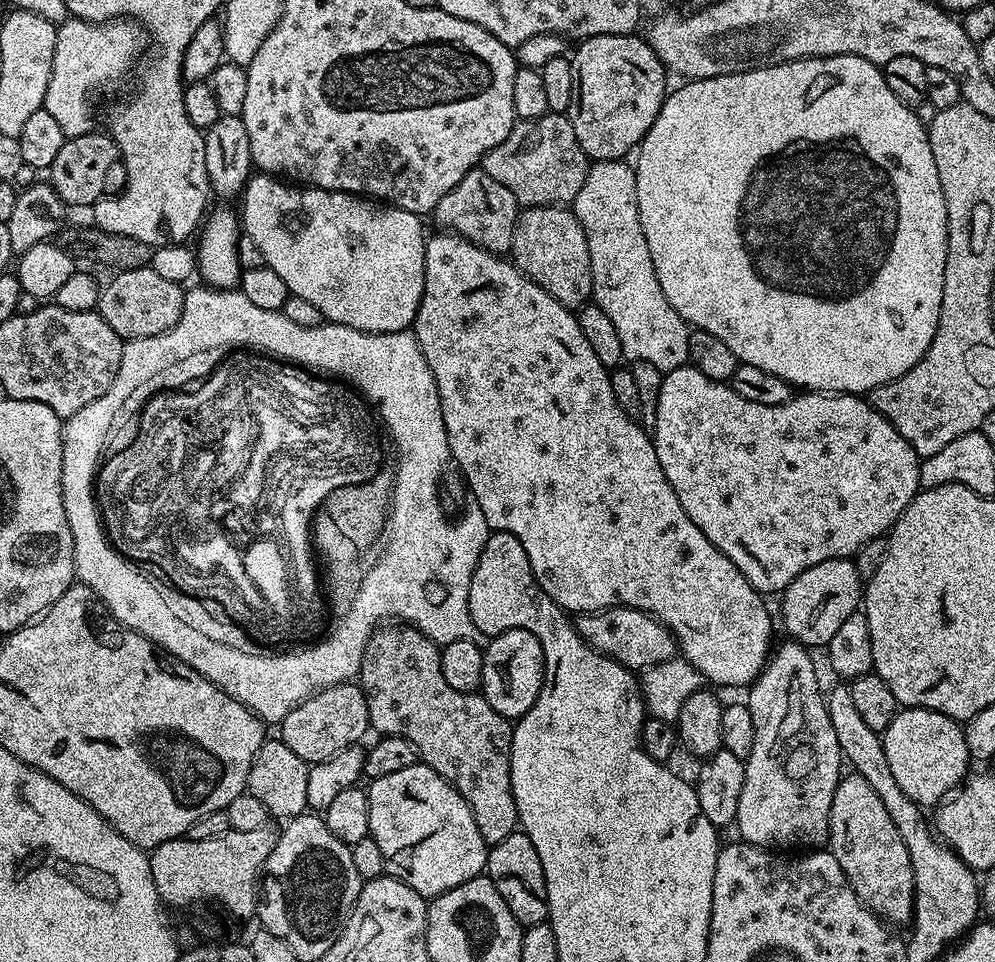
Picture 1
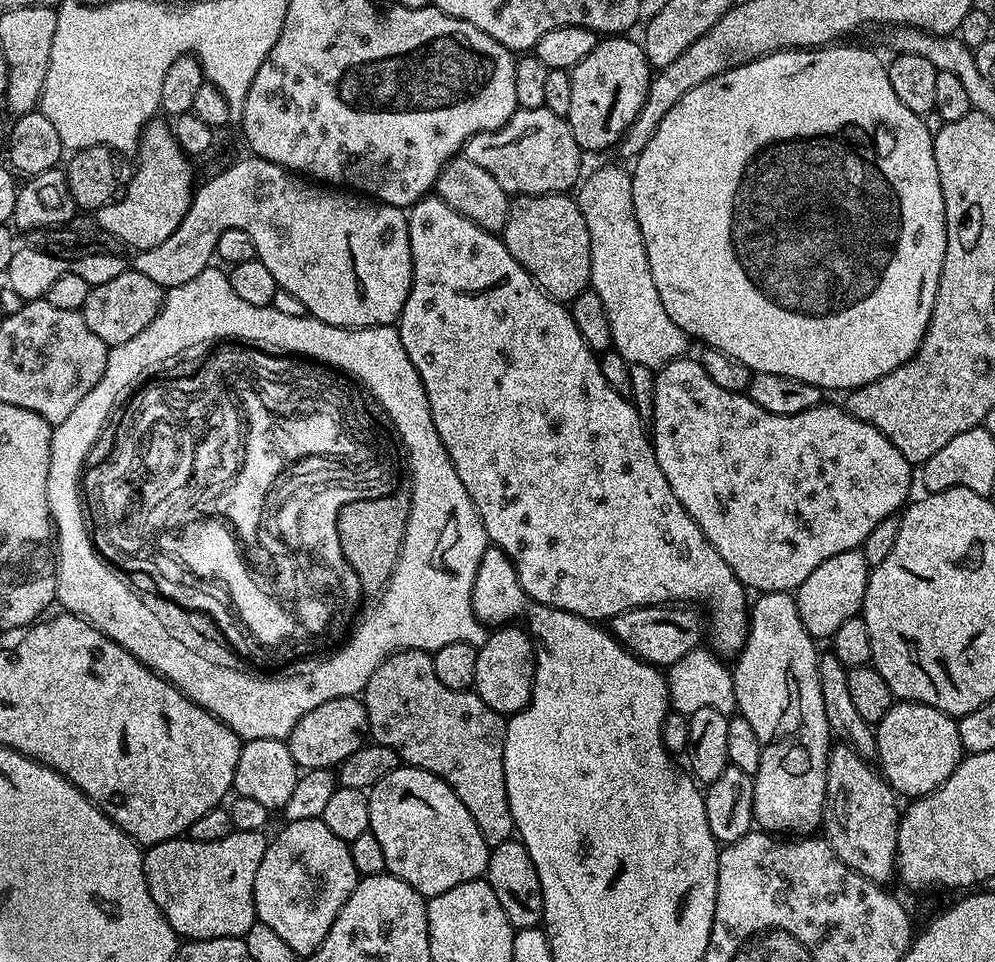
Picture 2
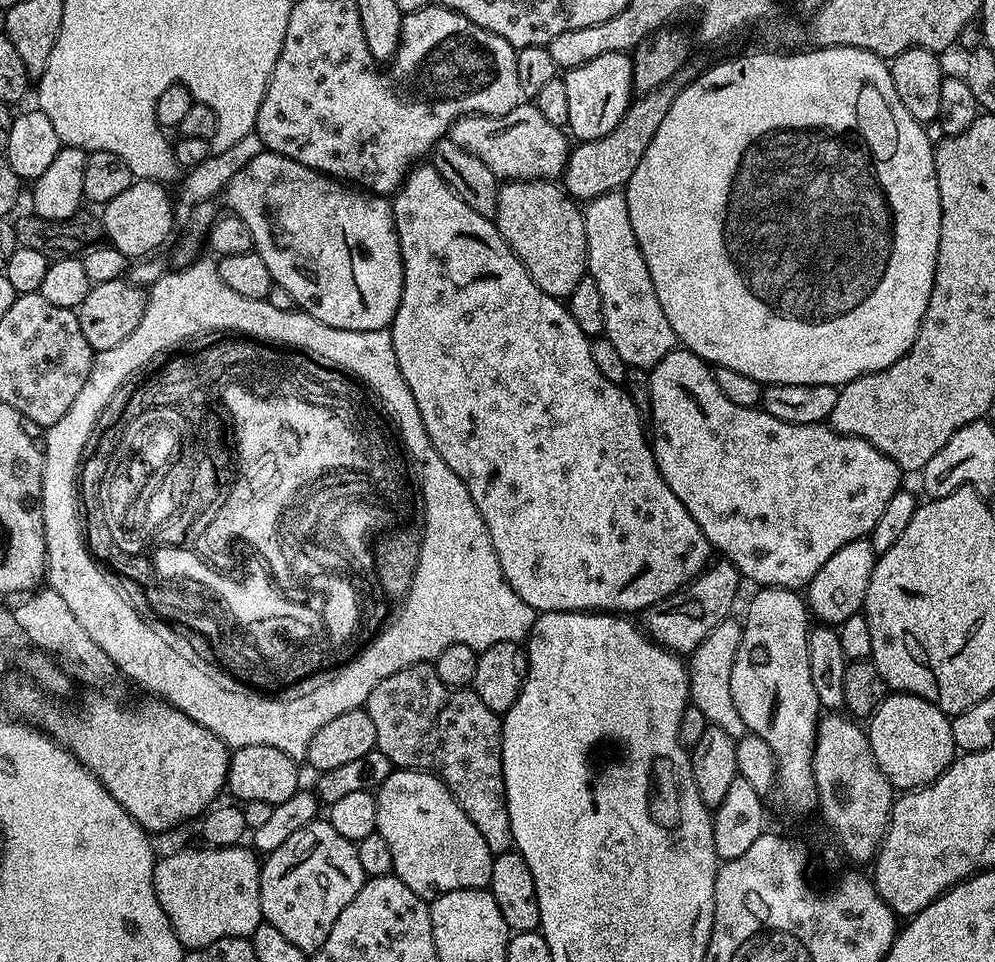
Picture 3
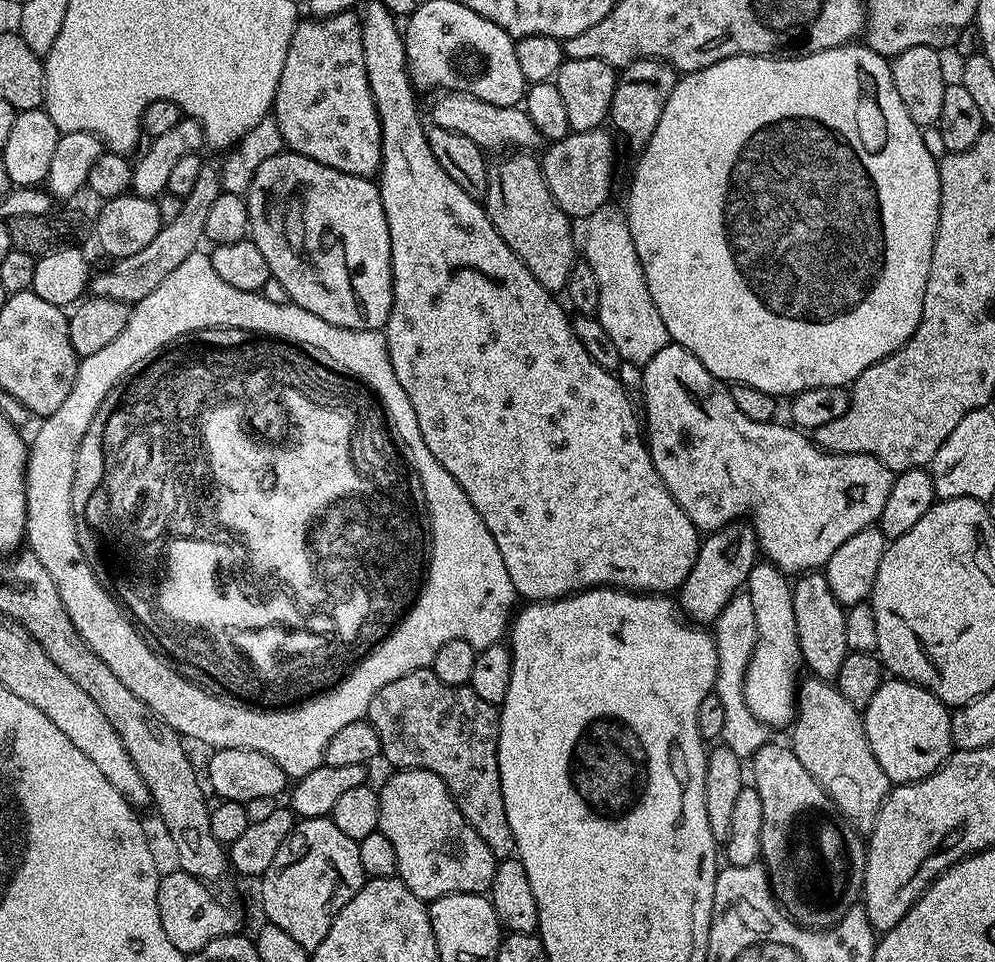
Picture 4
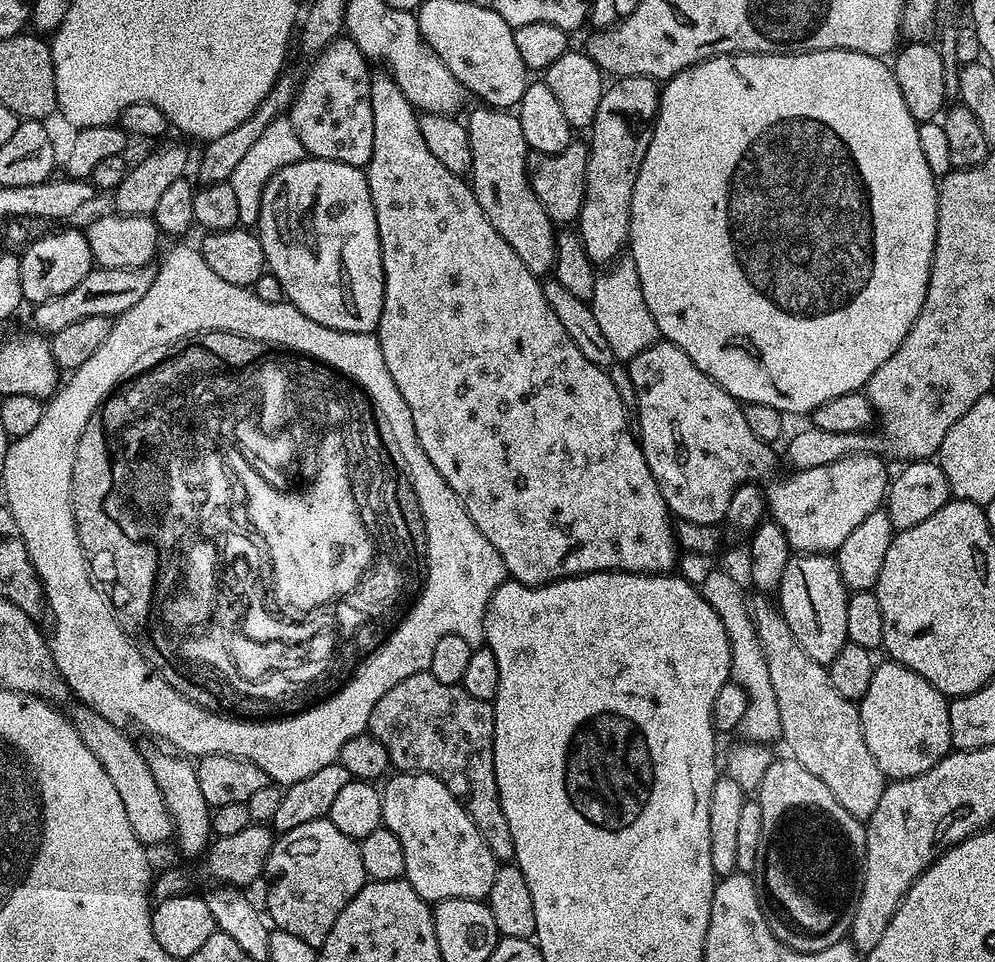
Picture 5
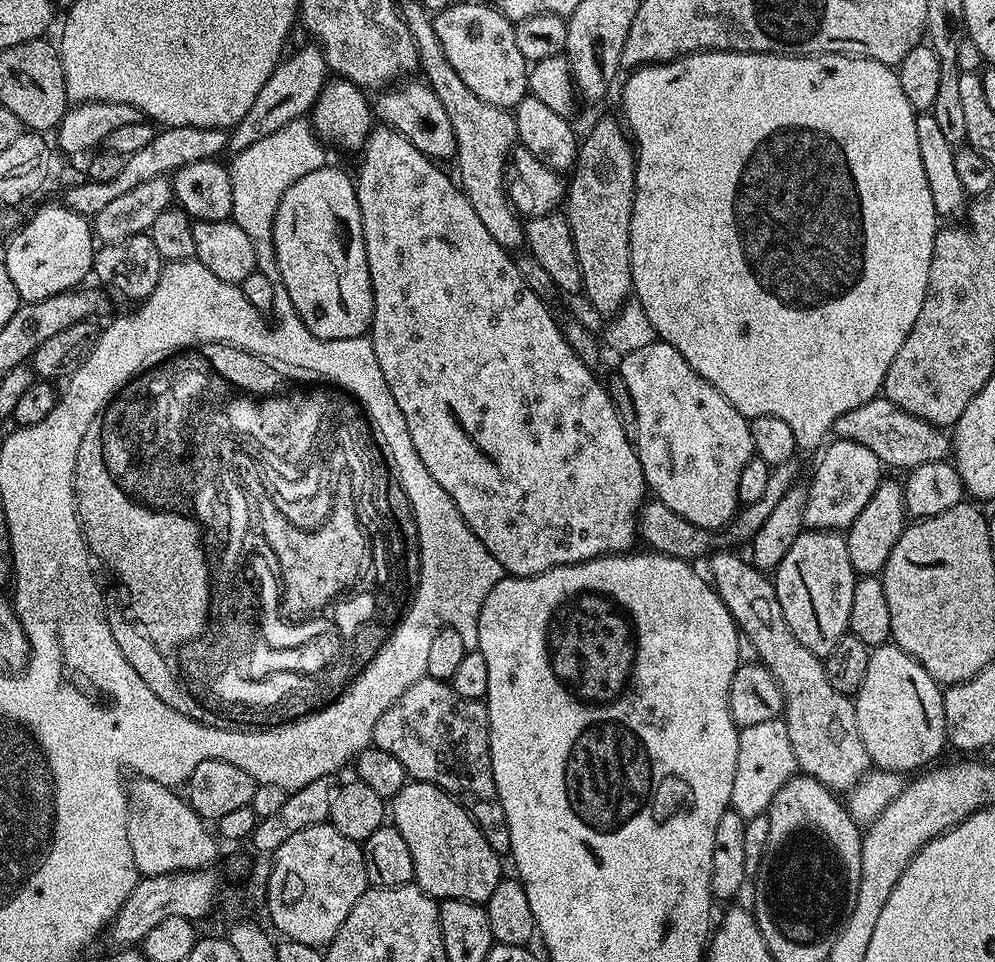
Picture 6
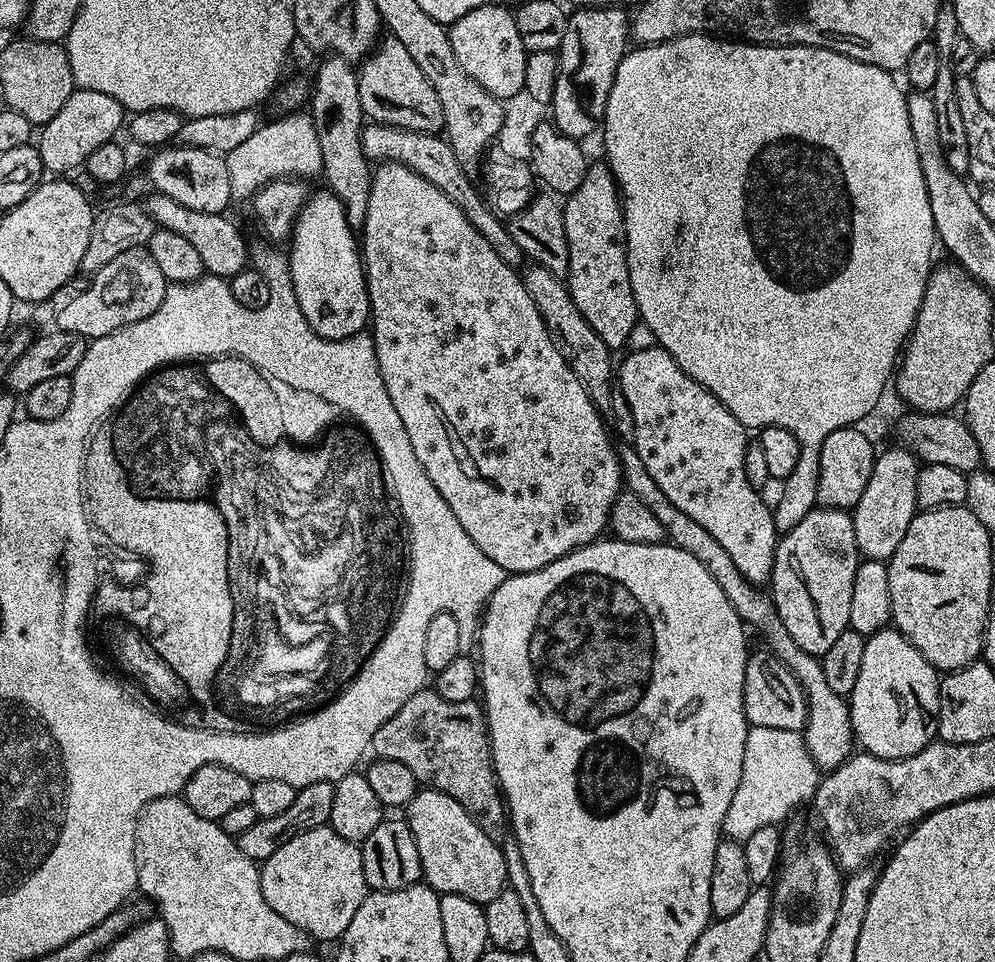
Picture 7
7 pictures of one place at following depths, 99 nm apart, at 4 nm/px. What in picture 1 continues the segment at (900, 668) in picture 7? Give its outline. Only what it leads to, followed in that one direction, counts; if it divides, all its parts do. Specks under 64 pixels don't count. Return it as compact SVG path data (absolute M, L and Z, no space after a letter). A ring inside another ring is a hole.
M901 707L894 722L882 733L886 758L898 786L918 805L936 806L956 791L969 775L970 757L964 729L946 714L929 708Z

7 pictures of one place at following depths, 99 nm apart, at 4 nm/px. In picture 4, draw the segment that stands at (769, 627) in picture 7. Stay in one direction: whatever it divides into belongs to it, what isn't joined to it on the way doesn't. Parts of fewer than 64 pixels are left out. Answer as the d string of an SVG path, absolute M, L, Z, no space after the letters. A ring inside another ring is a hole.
M801 679L796 693L796 719L790 725L792 753L810 770L810 778L822 786L833 806L857 830L871 829L878 810L888 797L890 782L870 750L861 709L850 706L835 683Z

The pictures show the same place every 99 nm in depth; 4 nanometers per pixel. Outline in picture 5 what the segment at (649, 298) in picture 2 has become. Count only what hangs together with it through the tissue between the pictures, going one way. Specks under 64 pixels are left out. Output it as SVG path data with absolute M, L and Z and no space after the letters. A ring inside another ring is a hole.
M621 255L604 271L596 277L594 294L590 301L592 313L606 338L606 343L610 345L613 357L620 362L630 362L642 350L646 350L661 339L660 331L654 322L654 314L650 314L650 309L646 307L646 298L642 298L638 270L631 255ZM608 270L609 272L604 272Z

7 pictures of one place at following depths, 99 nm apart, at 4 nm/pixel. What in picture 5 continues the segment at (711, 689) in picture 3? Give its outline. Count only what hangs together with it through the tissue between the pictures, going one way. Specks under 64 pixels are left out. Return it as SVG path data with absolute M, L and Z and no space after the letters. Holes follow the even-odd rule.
M708 572L704 584L699 585L700 593L714 606L714 614L726 630L730 642L731 679L746 694L746 712L741 716L739 735L753 744L775 745L782 737L782 717L778 714L778 698L774 686L770 686L770 670L766 666L766 654L762 654L762 642L758 642L756 623L752 621L752 609L749 597L744 597L744 588L728 572Z

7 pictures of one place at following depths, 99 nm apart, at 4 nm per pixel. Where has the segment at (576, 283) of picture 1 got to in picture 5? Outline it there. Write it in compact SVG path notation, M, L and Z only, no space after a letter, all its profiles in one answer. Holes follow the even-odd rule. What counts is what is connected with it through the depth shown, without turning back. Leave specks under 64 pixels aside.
M476 106L466 119L470 140L470 166L467 175L474 198L482 206L482 214L490 218L490 226L506 238L510 250L522 258L526 270L538 278L553 271L556 262L556 234L552 220L542 210L542 204L532 189L530 179L530 149L522 138L518 118L503 108Z

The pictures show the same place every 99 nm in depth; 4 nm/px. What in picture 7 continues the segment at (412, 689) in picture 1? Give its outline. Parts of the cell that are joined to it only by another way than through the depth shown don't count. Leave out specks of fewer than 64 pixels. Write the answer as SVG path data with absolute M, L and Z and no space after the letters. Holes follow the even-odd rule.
M435 690L415 692L406 706L372 736L370 748L379 759L406 766L421 785L454 798L486 838L497 842L505 839L510 821L492 771L492 746L484 709L475 699L446 702Z

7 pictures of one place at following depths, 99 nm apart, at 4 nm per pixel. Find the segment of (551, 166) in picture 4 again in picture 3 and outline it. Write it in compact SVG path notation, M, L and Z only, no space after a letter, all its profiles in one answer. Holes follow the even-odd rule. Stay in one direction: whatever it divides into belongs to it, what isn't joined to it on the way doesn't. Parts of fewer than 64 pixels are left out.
M685 64L682 70L678 70L678 74L674 74L674 78L662 82L662 86L639 93L628 105L626 114L622 114L618 126L610 130L610 134L593 140L581 140L569 151L562 173L562 187L573 200L587 202L606 192L617 191L616 180L623 180L627 185L634 170L638 170L638 162L642 162L642 154L646 154L646 146L654 142L654 134L658 134L662 118L666 118L670 106L674 106L674 98L678 98L681 90L696 79L698 68L694 64Z

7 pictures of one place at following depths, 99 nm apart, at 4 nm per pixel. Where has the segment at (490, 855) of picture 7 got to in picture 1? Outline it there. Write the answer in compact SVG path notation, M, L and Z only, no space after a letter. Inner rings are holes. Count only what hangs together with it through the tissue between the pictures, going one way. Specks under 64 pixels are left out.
M419 762L406 766L406 770L397 770L394 774L386 774L386 778L371 781L366 791L370 806L368 835L378 842L378 850L382 850L385 873L410 886L418 895L438 897L446 890L454 890L454 886L462 886L462 882L470 882L470 878L487 869L489 845L484 843L482 834L478 834L478 826L474 826L470 806L466 806L455 786L430 770L430 766Z

